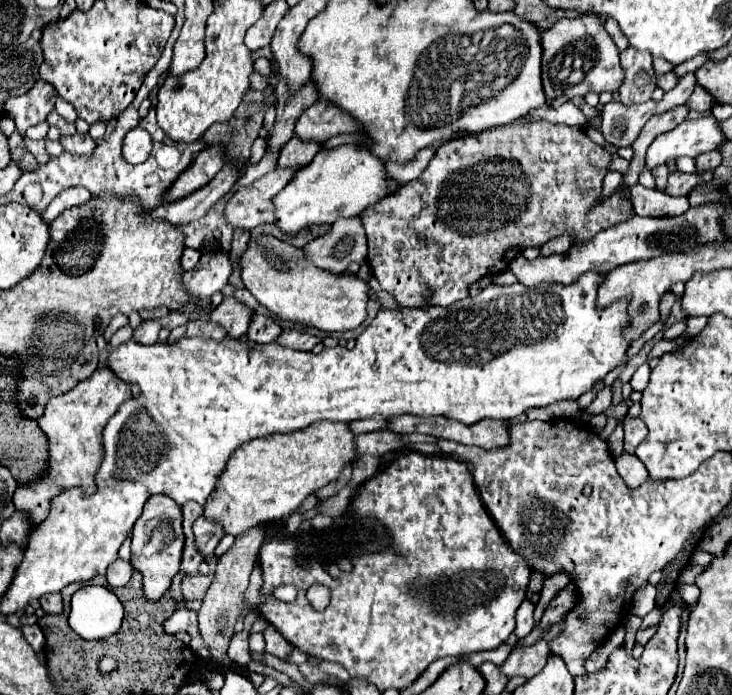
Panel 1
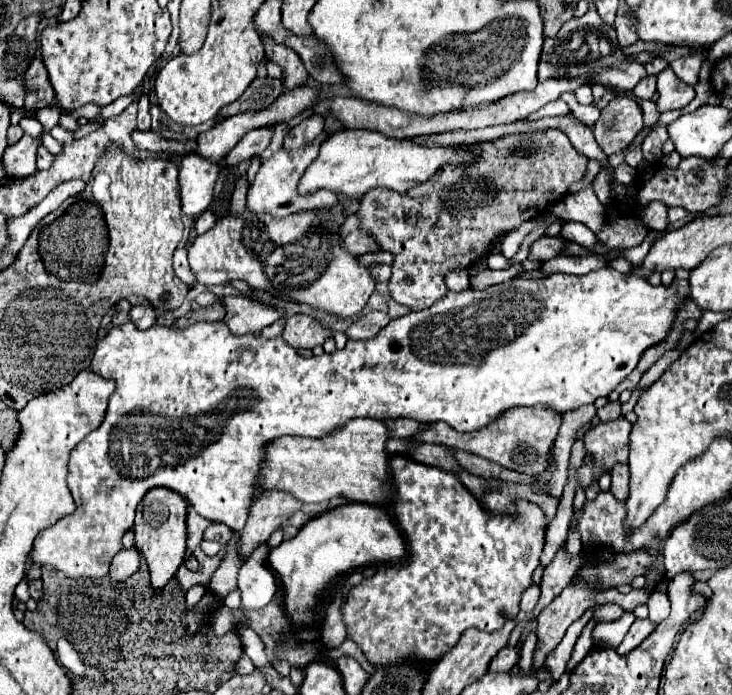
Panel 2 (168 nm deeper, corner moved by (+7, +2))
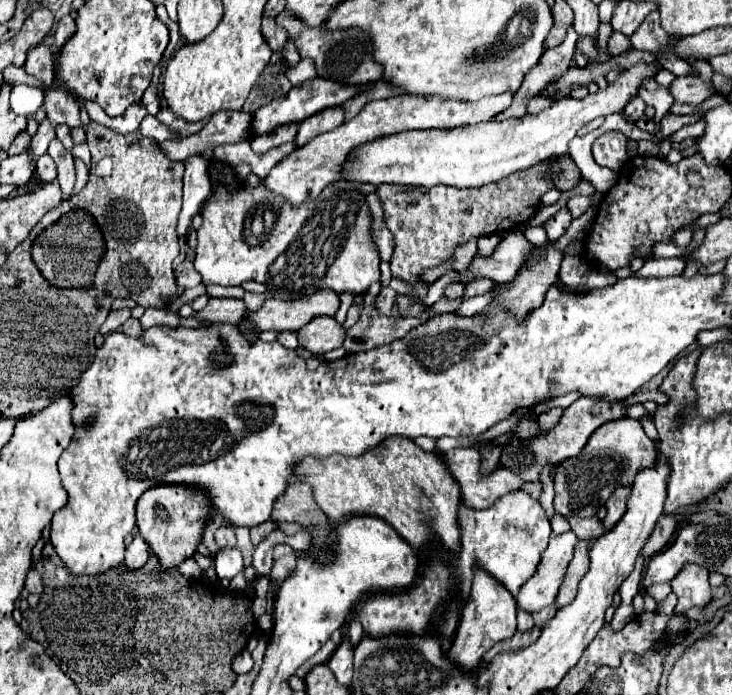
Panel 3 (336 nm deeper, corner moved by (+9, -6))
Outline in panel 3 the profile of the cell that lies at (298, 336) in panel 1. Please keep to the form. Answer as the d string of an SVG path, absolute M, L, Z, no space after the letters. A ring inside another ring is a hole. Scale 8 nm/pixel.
M317 316L297 332L299 346L309 350L315 356L339 348L343 344L345 328L331 316Z

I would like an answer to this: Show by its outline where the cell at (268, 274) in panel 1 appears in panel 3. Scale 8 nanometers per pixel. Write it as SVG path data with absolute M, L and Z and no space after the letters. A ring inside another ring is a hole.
M263 184L255 190L225 190L219 186L203 206L203 224L197 230L199 242L195 248L195 270L203 276L205 286L241 286L247 280L255 280L283 300L313 296L321 288L331 288L335 294L347 290L353 296L363 296L381 276L381 260L369 234L369 220L371 216L365 204L365 194L341 184L329 184L315 204L301 204L299 208L291 208L283 198L267 196Z

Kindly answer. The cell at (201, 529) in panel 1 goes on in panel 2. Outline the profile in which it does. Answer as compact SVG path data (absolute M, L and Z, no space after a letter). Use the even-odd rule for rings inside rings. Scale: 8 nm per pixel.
M211 524L205 532L205 540L217 540L221 544L227 544L231 540L231 536L233 536L233 532L225 524Z

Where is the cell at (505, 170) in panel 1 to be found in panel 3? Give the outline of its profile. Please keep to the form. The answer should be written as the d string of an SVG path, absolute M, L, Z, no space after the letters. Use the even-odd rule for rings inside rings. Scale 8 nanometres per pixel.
M545 160L543 164L531 166L529 170L515 172L499 182L491 182L479 188L451 188L451 186L435 186L435 188L391 188L391 184L377 186L377 196L383 204L385 224L395 238L395 250L391 256L391 272L395 278L411 284L413 298L419 302L427 296L429 284L421 280L423 270L441 266L443 262L453 260L453 254L459 246L467 244L471 238L485 234L503 234L511 228L517 228L525 212L539 212L541 196L555 188L551 178L551 166L557 160Z

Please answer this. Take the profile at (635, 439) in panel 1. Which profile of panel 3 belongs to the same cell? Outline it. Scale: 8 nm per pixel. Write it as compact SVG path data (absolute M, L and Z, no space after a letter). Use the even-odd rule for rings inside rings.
M633 418L611 420L593 432L579 456L559 464L555 482L555 512L589 518L619 486L631 486L633 476L655 464L655 444Z

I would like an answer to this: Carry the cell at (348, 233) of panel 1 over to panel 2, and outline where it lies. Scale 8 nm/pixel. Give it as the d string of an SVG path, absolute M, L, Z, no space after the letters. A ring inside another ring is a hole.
M349 216L347 222L345 222L345 228L341 230L341 240L345 244L345 248L353 254L353 256L359 256L359 254L367 254L367 252L377 252L377 244L373 244L373 240L369 240L369 236L365 236L365 232L361 232L361 226L359 226L359 220L357 216Z

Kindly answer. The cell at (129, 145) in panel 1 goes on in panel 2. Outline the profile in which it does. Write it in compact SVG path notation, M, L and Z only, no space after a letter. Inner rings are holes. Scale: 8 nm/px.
M135 130L133 132L133 142L137 148L141 150L149 150L149 152L167 152L167 154L175 154L175 156L185 156L189 152L193 152L193 148L197 148L197 138L189 140L189 144L181 144L181 142L173 142L173 140L165 140L161 138L157 132L141 132Z

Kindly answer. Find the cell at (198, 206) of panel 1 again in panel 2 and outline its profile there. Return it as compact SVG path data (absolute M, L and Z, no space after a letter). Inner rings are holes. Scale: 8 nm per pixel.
M257 128L257 130L251 130L249 134L245 134L241 138L241 142L225 156L227 168L233 168L243 160L249 160L251 156L261 154L269 146L271 136L273 136L273 128Z

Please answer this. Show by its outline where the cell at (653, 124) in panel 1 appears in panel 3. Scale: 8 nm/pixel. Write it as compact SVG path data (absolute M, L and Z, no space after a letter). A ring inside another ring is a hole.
M699 76L675 78L675 82L669 86L669 92L675 98L675 102L697 106L697 104L701 104L705 98L709 98L713 94L713 84L703 82Z

